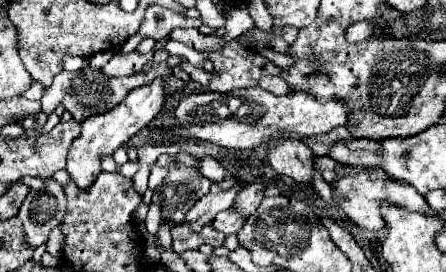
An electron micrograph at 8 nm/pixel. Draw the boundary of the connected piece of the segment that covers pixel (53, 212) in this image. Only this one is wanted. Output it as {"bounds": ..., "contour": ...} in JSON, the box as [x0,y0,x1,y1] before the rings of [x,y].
{"bounds":[18,177,66,247],"contour":[[[52,177],[46,179],[48,185],[44,191],[32,191],[24,199],[18,217],[24,223],[26,241],[32,247],[44,245],[48,241],[48,233],[52,227],[60,225],[66,211],[66,195],[62,185]]]}

